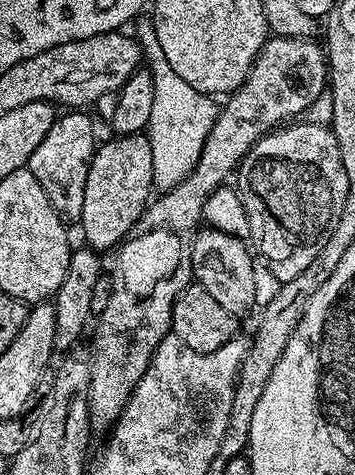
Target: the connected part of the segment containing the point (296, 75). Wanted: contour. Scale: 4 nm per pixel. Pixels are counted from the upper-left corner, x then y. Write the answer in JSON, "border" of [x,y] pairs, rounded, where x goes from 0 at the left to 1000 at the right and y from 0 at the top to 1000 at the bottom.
{"border":[[[800,74],[755,80],[752,93],[718,122],[696,168],[668,189],[651,194],[631,215],[642,215],[639,219],[625,219],[617,244],[606,251],[600,272],[572,307],[566,331],[532,364],[527,383],[499,389],[485,402],[456,404],[445,413],[448,421],[439,417],[406,444],[403,455],[380,467],[366,497],[349,503],[332,522],[335,539],[324,545],[324,571],[318,568],[318,625],[307,625],[307,642],[296,642],[296,651],[265,682],[268,731],[262,728],[256,739],[251,811],[251,878],[259,909],[301,912],[324,897],[375,819],[386,819],[397,794],[408,794],[408,777],[420,777],[420,760],[442,726],[454,726],[454,718],[482,695],[487,642],[518,604],[535,604],[544,596],[538,514],[566,478],[583,411],[631,392],[648,379],[639,377],[648,368],[654,375],[665,366],[673,345],[707,320],[727,293],[777,274],[800,255],[851,244],[882,221],[882,213],[893,213],[893,204],[904,204],[924,189],[921,120],[913,101],[901,93],[896,99],[887,88],[885,80],[839,82]]]}

